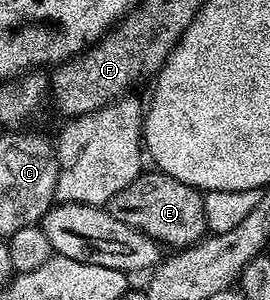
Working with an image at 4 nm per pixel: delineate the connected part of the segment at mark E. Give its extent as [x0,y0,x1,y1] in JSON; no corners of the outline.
[110,170,207,250]

